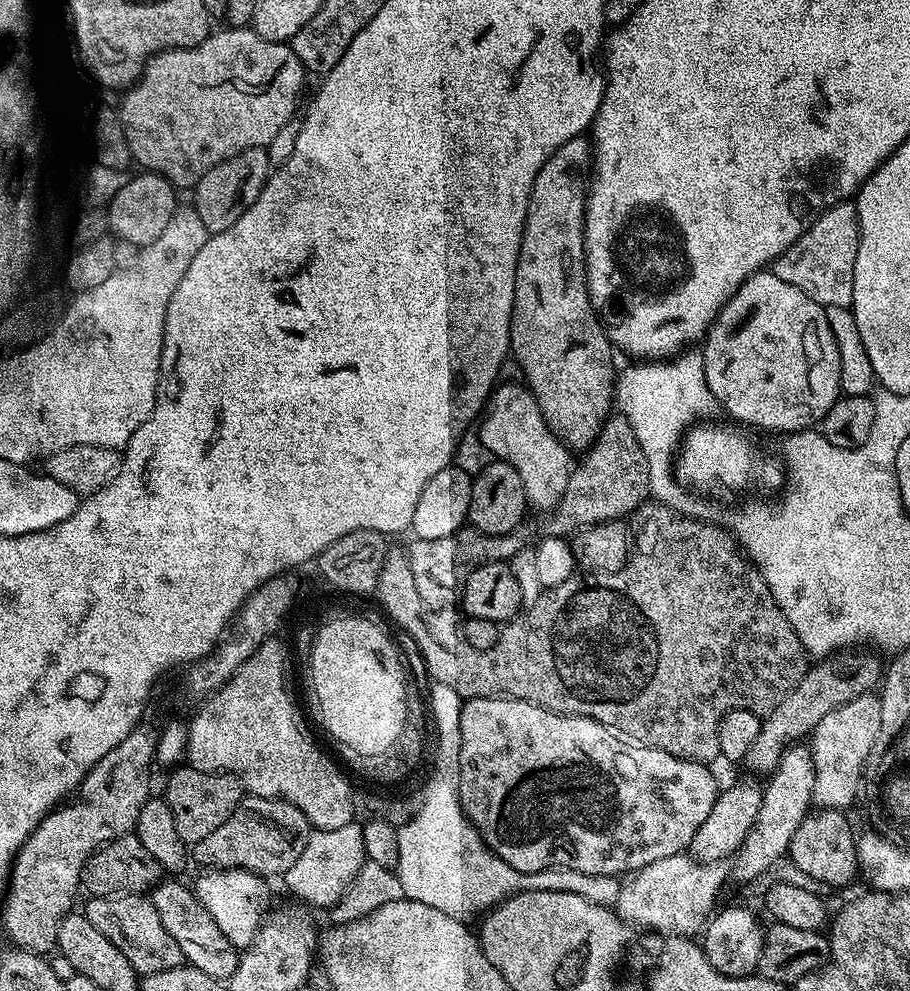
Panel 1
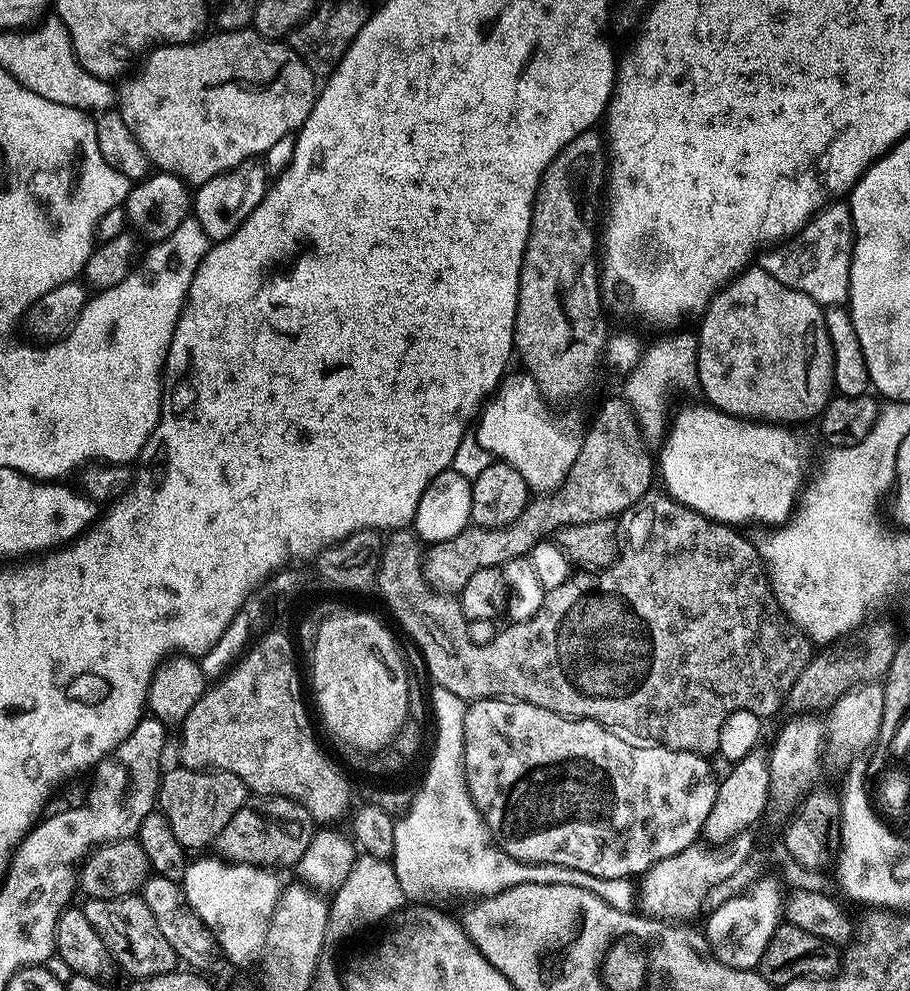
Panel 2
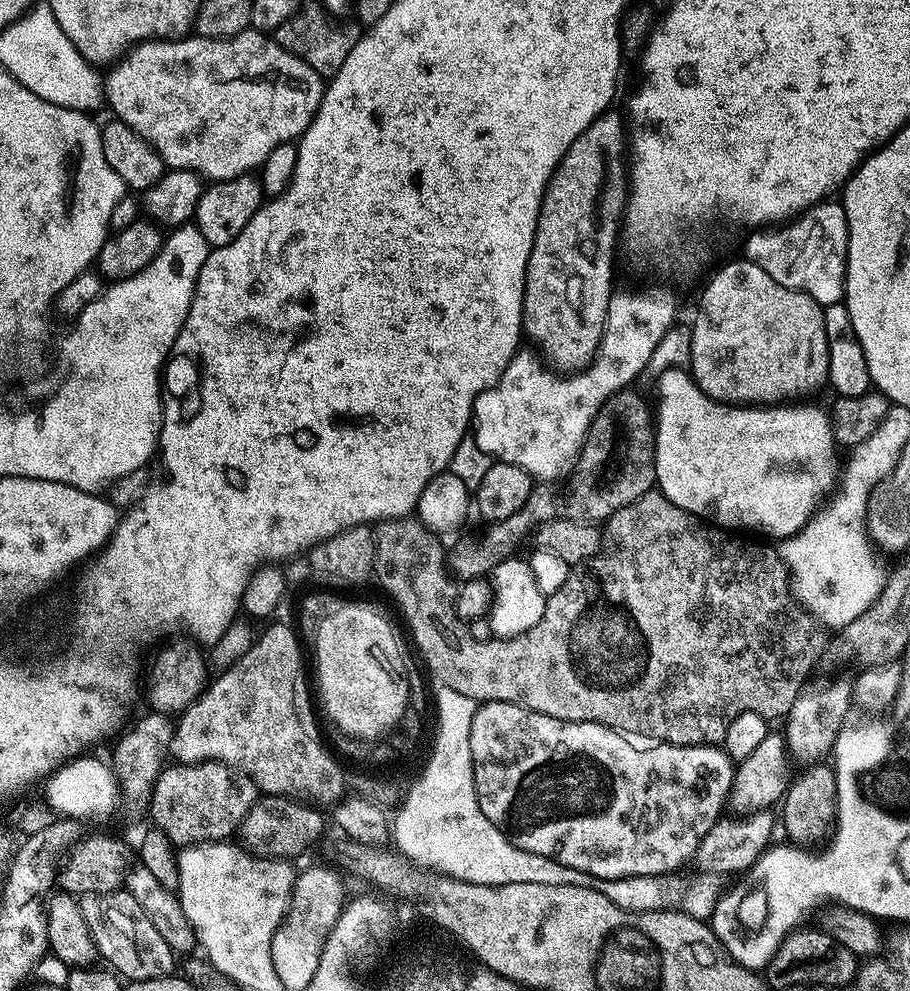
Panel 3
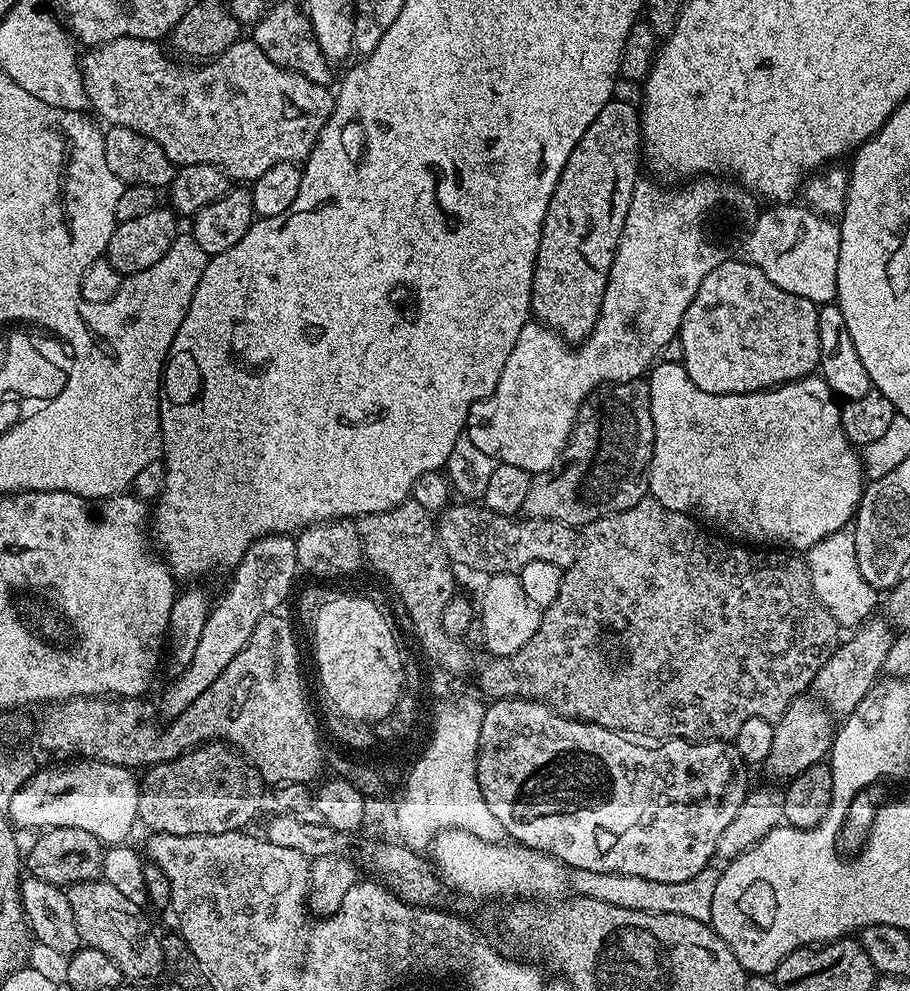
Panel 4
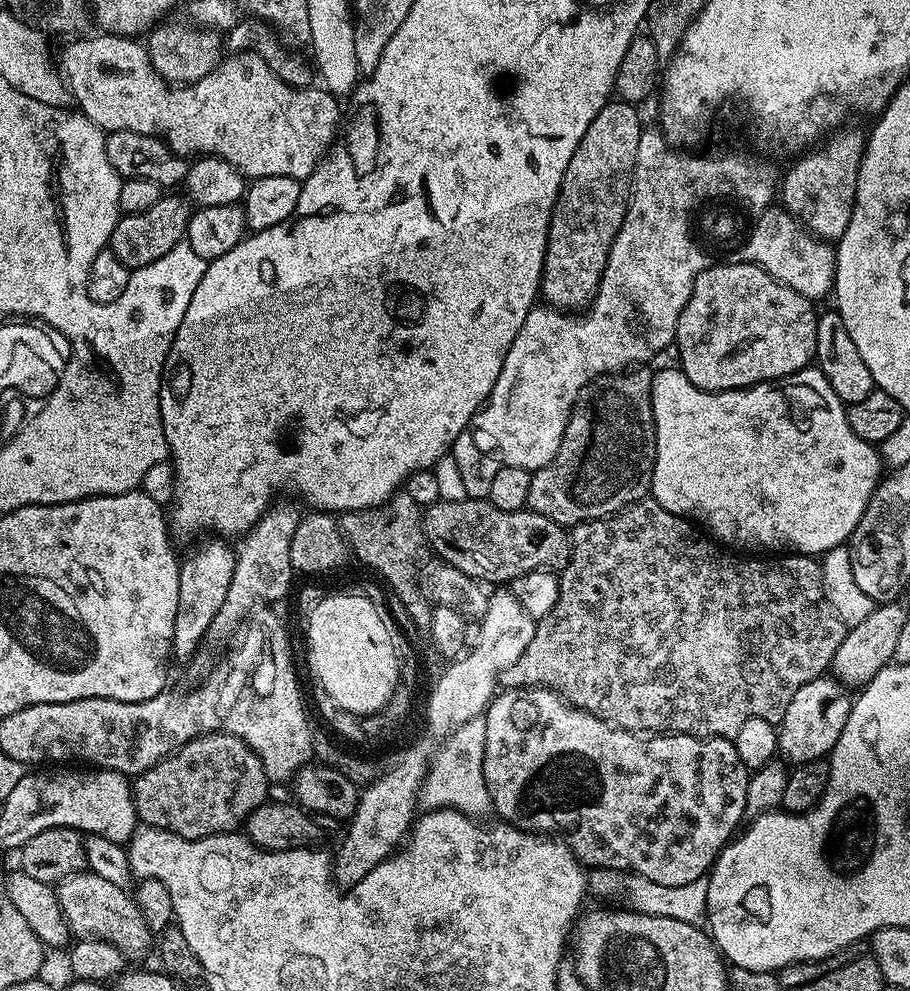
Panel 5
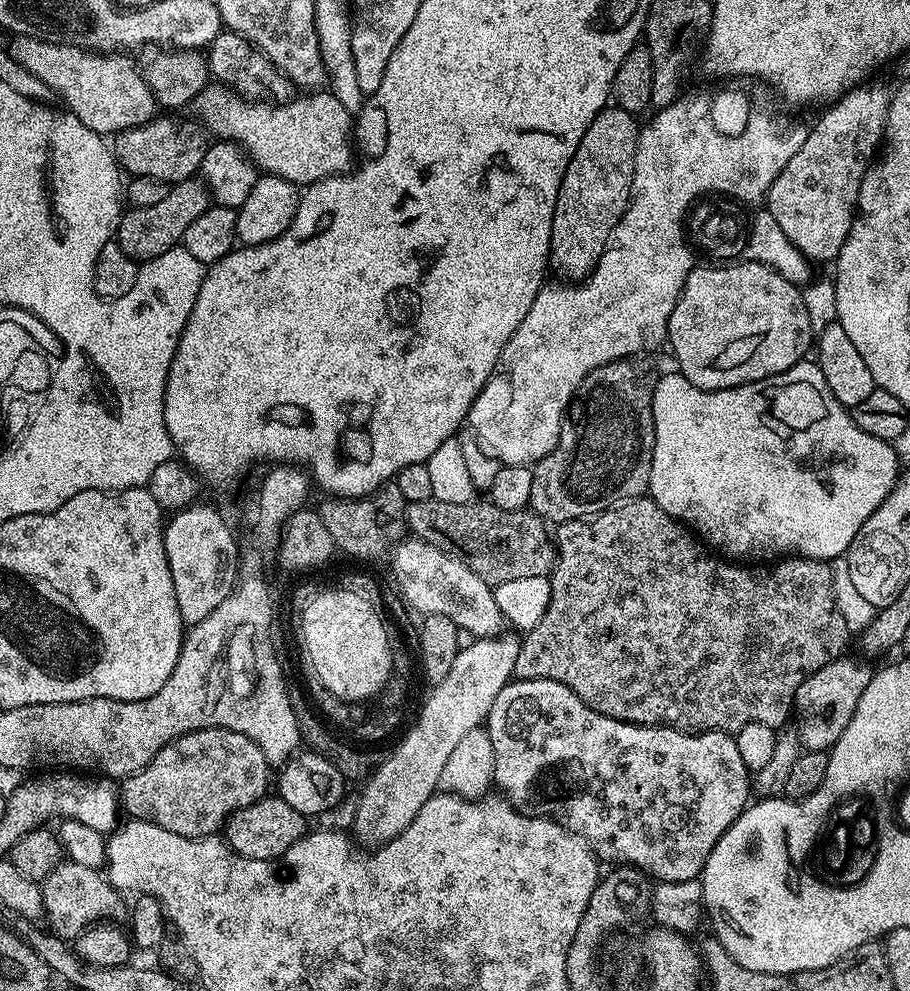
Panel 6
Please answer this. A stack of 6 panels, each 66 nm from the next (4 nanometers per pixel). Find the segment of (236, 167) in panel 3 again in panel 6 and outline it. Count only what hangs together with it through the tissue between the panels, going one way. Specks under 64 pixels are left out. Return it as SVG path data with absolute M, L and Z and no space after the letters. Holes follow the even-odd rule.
M29 36L11 37L12 41L6 44L6 51L12 56L14 63L22 66L30 76L40 79L49 93L60 92L65 100L67 111L73 112L86 126L90 126L101 134L115 134L124 132L139 124L147 124L157 115L158 105L150 86L144 81L142 73L137 68L137 61L131 55L120 52L88 52L84 48L71 48L58 42L46 42ZM208 86L200 93L198 105L200 104L200 116L204 119L203 127L213 137L239 145L261 173L284 178L297 186L307 186L317 184L327 176L347 173L353 167L353 145L350 137L354 132L354 116L346 106L342 106L342 102L338 102L338 98L331 91L318 90L301 96L304 97L293 104L251 104L251 99L227 87Z

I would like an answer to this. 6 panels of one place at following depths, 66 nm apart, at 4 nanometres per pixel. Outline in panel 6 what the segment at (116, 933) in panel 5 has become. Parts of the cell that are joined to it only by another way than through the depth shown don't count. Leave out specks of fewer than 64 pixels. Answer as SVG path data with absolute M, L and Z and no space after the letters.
M61 862L43 880L41 892L44 903L44 920L47 927L54 935L69 942L75 941L76 937L89 924L120 922L126 916L126 906L124 910L125 897L110 883L103 871L90 866Z

